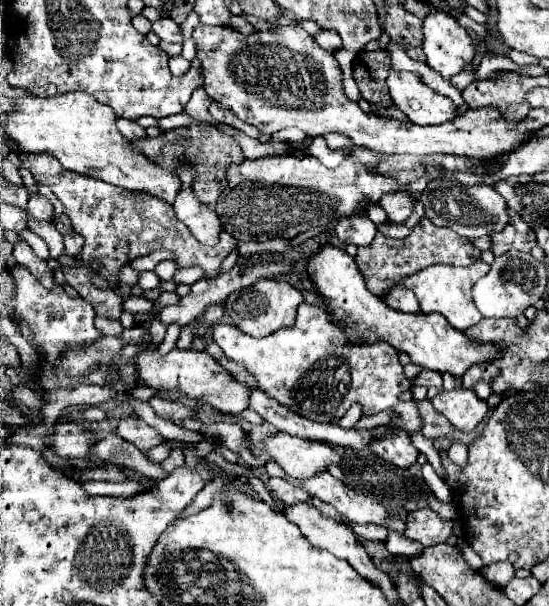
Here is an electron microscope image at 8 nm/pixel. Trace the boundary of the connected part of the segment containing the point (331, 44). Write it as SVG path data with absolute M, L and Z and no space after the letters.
M327 30L321 32L321 34L317 34L315 40L319 42L319 46L323 44L323 48L327 48L327 50L331 50L331 52L342 45L342 40L339 34L337 34L337 32L327 32Z

